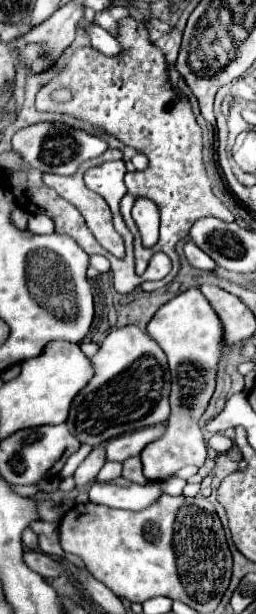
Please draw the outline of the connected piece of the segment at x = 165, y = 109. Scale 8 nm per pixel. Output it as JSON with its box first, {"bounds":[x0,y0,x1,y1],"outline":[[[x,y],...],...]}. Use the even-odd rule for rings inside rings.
{"bounds":[36,22,232,292],"outline":[[[118,22],[118,36],[116,40],[120,42],[120,54],[118,56],[106,56],[102,54],[100,50],[92,48],[92,46],[82,46],[82,48],[76,48],[74,54],[70,56],[70,60],[66,62],[66,66],[36,94],[36,108],[40,112],[58,112],[58,114],[68,114],[68,116],[74,116],[76,120],[82,120],[82,122],[88,122],[90,126],[96,126],[98,130],[106,132],[108,136],[114,136],[118,138],[120,142],[124,142],[126,146],[132,146],[134,150],[142,152],[146,158],[148,158],[148,168],[146,170],[136,170],[136,172],[126,172],[124,176],[124,184],[128,188],[128,198],[124,198],[120,202],[120,212],[124,216],[124,222],[126,226],[130,228],[132,232],[132,216],[130,216],[130,208],[134,204],[134,198],[136,196],[146,196],[146,198],[152,198],[158,206],[160,206],[160,216],[162,216],[162,226],[160,226],[160,240],[152,246],[152,248],[144,248],[142,246],[142,240],[134,240],[134,256],[136,256],[136,274],[142,276],[146,266],[148,266],[148,260],[154,252],[166,252],[170,258],[172,258],[172,272],[162,278],[160,282],[142,282],[142,290],[146,292],[152,292],[152,290],[158,290],[162,286],[166,286],[168,282],[172,282],[172,278],[178,274],[180,270],[180,258],[176,254],[176,244],[180,240],[184,240],[188,236],[188,228],[200,220],[200,218],[206,218],[206,216],[216,216],[220,220],[226,220],[226,222],[232,222],[232,214],[230,210],[212,194],[212,188],[210,188],[210,180],[206,176],[206,170],[204,170],[204,164],[202,164],[202,130],[196,122],[196,116],[192,112],[192,106],[190,102],[186,100],[184,94],[176,94],[174,88],[172,88],[172,82],[170,82],[170,76],[168,76],[168,62],[164,58],[164,54],[150,42],[150,34],[148,34],[148,28],[142,24],[142,22]],[[60,86],[68,86],[72,90],[72,102],[66,102],[66,104],[56,104],[52,102],[50,94],[60,88]]]}

